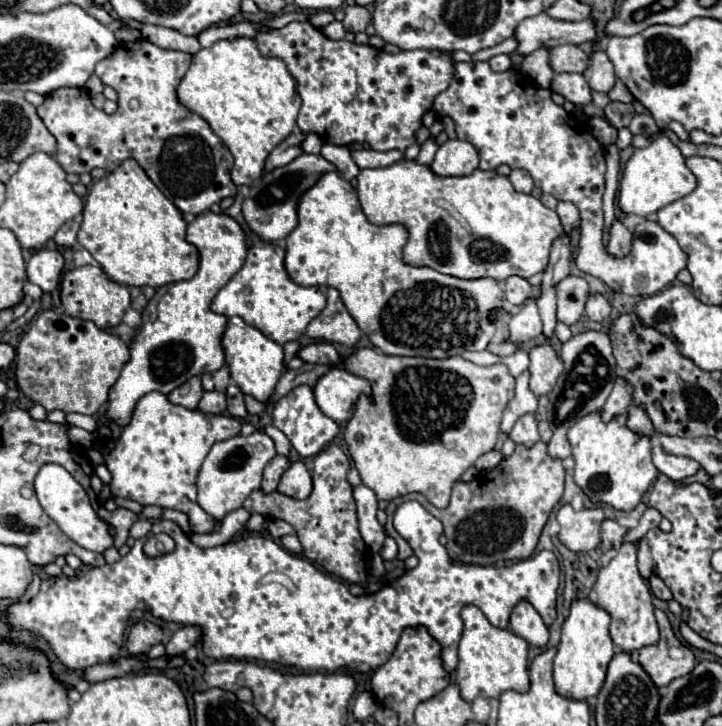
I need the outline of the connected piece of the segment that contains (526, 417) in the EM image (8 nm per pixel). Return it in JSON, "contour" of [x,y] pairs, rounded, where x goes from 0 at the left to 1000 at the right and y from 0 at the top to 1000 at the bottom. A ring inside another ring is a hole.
{"contour":[[[724,570],[724,576],[719,576],[719,581],[713,581],[711,592],[705,595],[705,603],[711,609],[727,612],[727,614],[738,614],[741,609],[747,609],[747,592],[744,592],[741,570]]]}

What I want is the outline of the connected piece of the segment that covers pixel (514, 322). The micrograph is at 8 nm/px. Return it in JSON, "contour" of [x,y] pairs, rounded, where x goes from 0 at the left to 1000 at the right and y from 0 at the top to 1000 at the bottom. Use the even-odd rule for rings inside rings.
{"contour":[[[730,416],[719,433],[708,435],[705,441],[705,468],[708,471],[730,471],[749,460],[749,435],[741,416]]]}

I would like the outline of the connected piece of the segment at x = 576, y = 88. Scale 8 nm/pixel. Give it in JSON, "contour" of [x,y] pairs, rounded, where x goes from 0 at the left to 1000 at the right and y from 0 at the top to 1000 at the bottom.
{"contour":[[[771,102],[763,113],[763,124],[774,127],[796,146],[810,146],[819,140],[819,121],[807,102]]]}

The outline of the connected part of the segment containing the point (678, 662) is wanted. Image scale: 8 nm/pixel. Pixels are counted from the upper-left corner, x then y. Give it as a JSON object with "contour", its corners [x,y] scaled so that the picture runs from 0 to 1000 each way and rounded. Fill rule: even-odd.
{"contour":[[[907,840],[907,851],[913,860],[916,879],[910,887],[885,895],[882,912],[893,920],[902,937],[916,948],[924,945],[929,937],[954,928],[965,917],[965,909],[957,893],[938,882],[921,843]]]}

